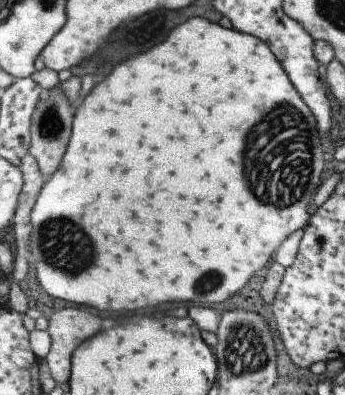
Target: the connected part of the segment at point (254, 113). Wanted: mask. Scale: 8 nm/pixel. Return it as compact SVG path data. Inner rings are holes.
M191 18L187 22L183 22L181 26L175 26L175 30L169 34L169 38L161 44L157 44L155 48L151 48L149 52L137 54L135 58L129 58L127 62L123 62L123 66L115 68L115 74L111 74L111 78L105 78L99 86L93 88L93 92L87 95L82 102L77 106L74 116L73 138L71 138L67 152L61 161L59 170L46 181L42 193L39 195L35 208L32 210L32 225L35 227L35 234L31 238L31 262L37 266L39 262L39 282L43 284L43 288L51 294L51 296L59 296L59 298L68 300L69 302L76 302L85 304L85 306L93 306L99 310L107 310L107 312L137 312L137 310L145 310L145 308L153 308L153 306L161 306L161 304L169 304L173 300L183 300L183 302L193 302L199 306L213 306L213 304L221 304L225 300L229 300L233 294L241 292L241 288L255 276L255 272L259 272L261 268L265 268L277 249L299 229L304 229L310 224L309 210L307 206L312 204L317 188L321 186L321 174L325 168L325 150L323 150L323 142L319 136L319 128L315 122L315 116L311 112L311 108L305 104L305 100L301 98L297 87L291 80L290 75L287 74L286 67L282 62L279 62L278 55L271 50L271 47L258 36L244 33L235 28L223 28L217 22L211 22L207 18ZM155 212L157 212L157 222L163 224L163 230L155 230Z

